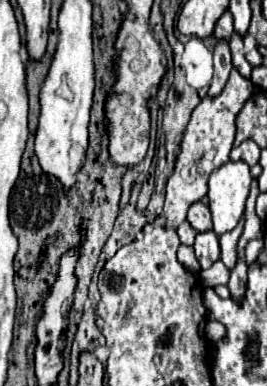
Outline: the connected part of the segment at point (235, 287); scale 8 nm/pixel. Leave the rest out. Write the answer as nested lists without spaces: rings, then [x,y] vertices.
[[[240,257],[240,263],[230,272],[227,287],[231,297],[238,303],[242,303],[244,293],[246,293],[246,267],[244,267],[244,259],[242,257]]]

